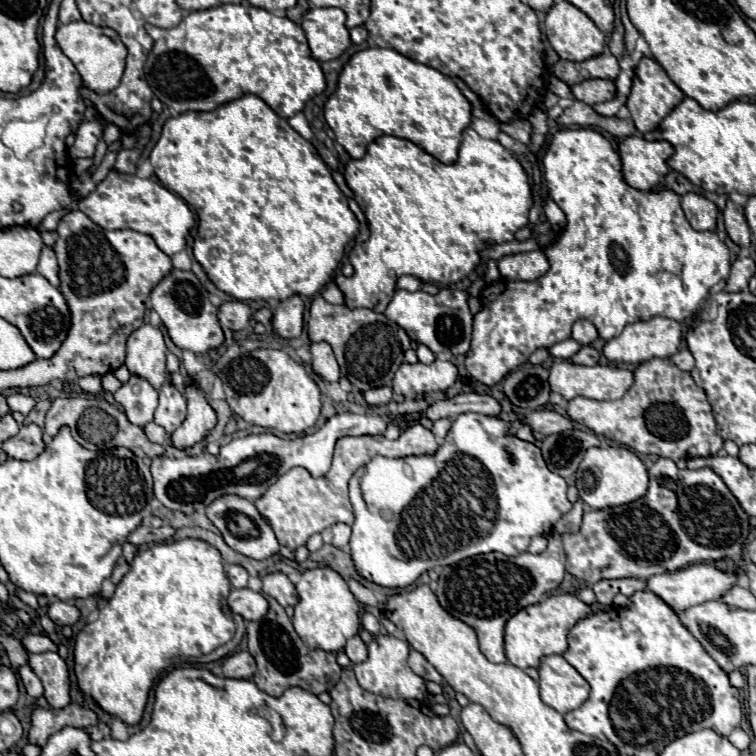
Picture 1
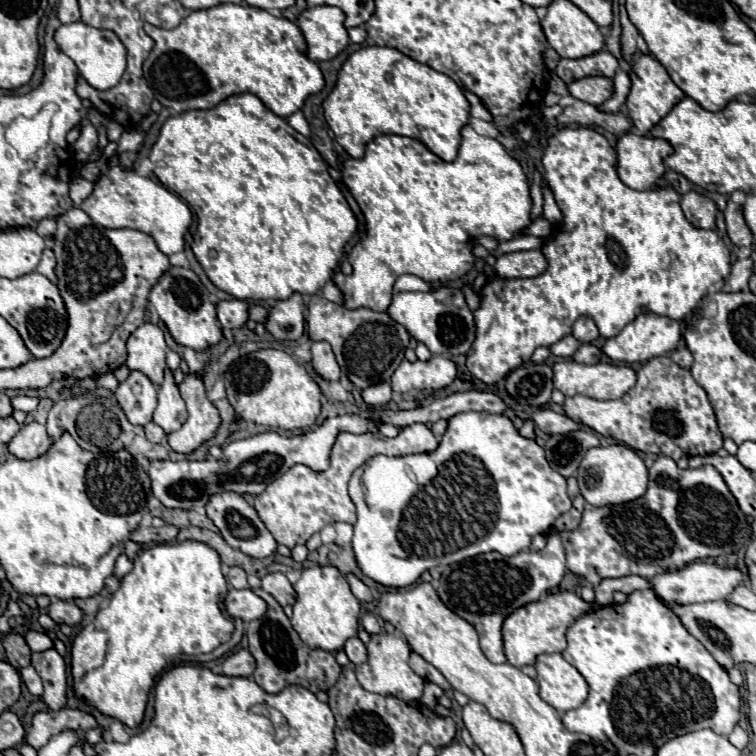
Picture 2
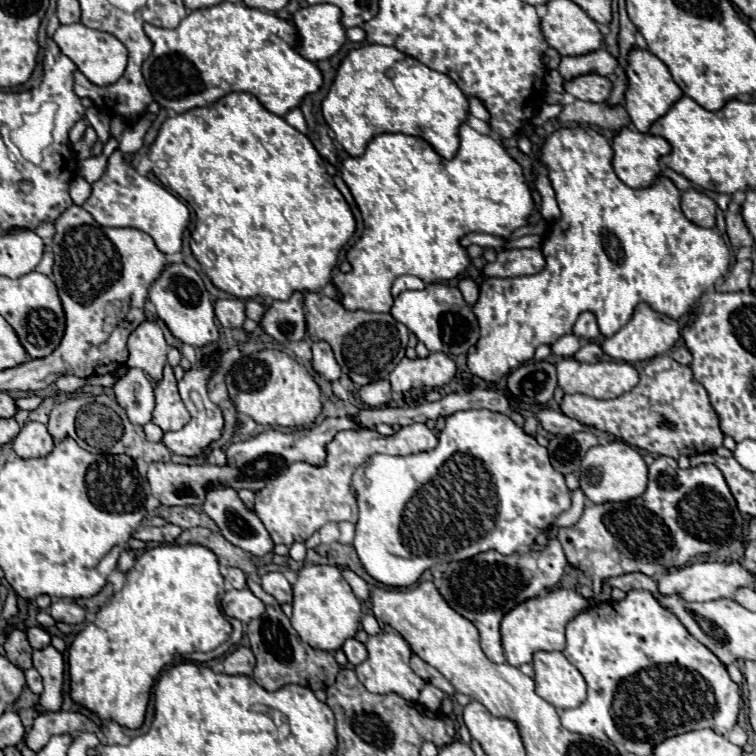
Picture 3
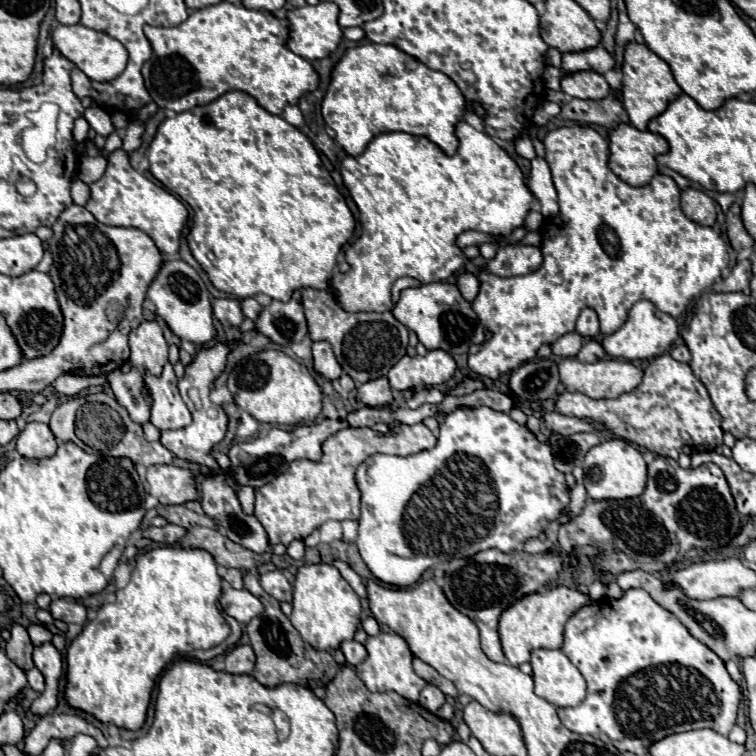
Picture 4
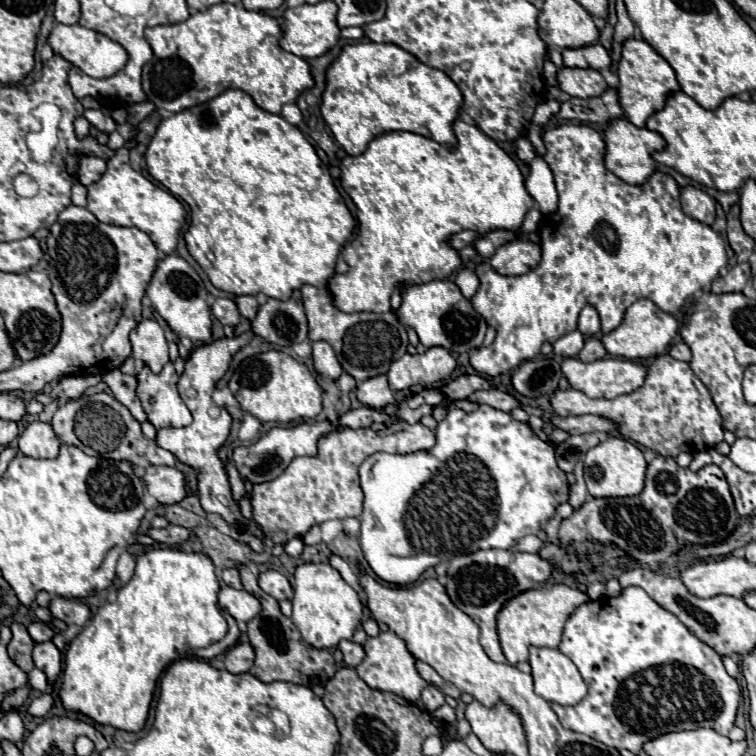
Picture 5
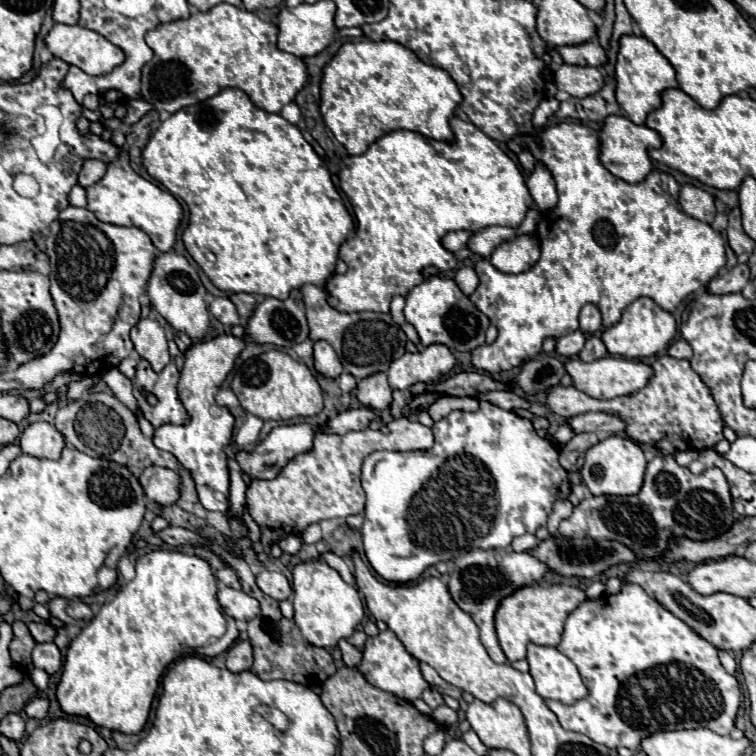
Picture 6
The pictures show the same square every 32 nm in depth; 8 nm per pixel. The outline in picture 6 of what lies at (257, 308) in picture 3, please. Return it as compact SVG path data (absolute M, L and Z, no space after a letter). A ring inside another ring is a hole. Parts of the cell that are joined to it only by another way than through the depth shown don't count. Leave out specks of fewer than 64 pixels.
M242 292L240 294L230 294L230 300L232 300L232 304L236 306L236 310L242 318L248 318L252 314L254 304L256 304L252 294L242 294Z

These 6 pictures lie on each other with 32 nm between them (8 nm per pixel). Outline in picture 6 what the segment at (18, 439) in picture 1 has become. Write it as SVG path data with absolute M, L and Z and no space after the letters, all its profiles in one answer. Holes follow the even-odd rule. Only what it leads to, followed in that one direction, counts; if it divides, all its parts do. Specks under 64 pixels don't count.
M32 422L20 436L22 452L36 458L58 460L64 446L64 436L60 436L60 432L56 432L56 426L48 422Z

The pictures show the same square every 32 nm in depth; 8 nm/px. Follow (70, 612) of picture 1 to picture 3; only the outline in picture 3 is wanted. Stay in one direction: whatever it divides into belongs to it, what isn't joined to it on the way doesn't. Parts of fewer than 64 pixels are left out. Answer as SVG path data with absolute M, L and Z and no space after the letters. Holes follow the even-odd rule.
M64 598L54 600L48 612L54 620L66 622L66 624L82 624L86 618L86 610L82 606L78 606L74 600L64 600Z

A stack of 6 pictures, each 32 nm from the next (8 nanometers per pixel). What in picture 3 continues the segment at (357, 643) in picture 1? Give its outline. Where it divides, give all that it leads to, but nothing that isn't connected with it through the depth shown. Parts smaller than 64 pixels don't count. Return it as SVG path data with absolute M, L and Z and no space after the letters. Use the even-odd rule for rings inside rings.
M354 638L346 640L344 646L342 646L342 650L344 650L344 654L348 656L348 662L350 662L352 666L360 664L360 662L366 658L366 648L364 648L364 644L360 644L360 642L354 640Z

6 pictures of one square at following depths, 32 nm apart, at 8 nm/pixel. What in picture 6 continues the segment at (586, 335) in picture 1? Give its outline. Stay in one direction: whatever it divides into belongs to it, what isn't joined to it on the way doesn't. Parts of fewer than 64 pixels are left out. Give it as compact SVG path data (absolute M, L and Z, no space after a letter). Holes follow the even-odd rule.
M586 304L580 310L580 330L584 334L594 334L594 332L602 330L602 316L600 316L600 308L596 308L596 304Z

